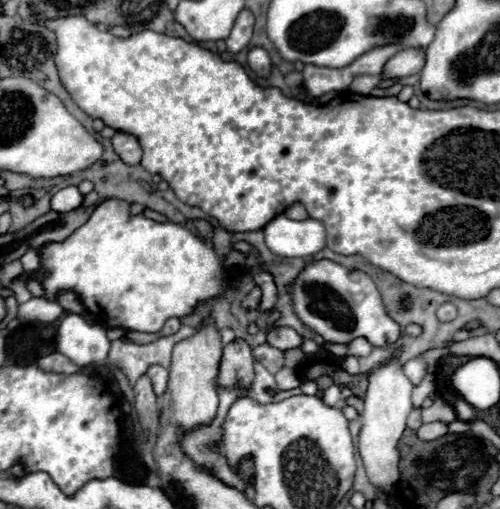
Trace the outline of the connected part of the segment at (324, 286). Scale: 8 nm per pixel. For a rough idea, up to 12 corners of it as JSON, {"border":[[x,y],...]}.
{"border":[[334,261],[292,285],[300,321],[326,341],[392,347],[400,325],[374,281]]}

